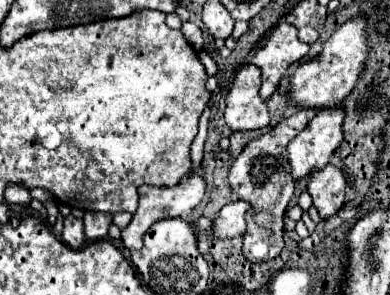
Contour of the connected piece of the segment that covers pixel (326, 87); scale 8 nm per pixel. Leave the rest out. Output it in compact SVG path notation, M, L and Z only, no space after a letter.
M354 17L334 31L334 35L324 43L322 53L314 61L304 63L294 71L294 75L290 77L290 99L306 107L340 103L354 89L366 59L368 59L366 19Z

